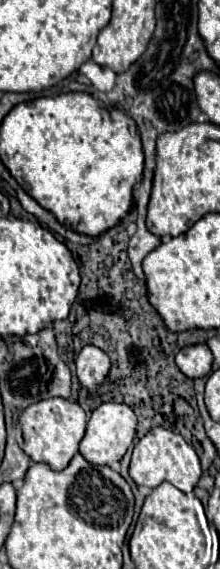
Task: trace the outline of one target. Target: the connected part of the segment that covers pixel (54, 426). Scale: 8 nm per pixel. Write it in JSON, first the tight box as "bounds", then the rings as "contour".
{"bounds":[19,398,87,470],"contour":[[[49,398],[25,408],[23,414],[19,416],[19,422],[25,440],[23,452],[33,462],[45,462],[53,470],[63,470],[71,462],[71,458],[79,452],[79,442],[85,434],[87,416],[77,402],[69,402],[63,398]]]}

